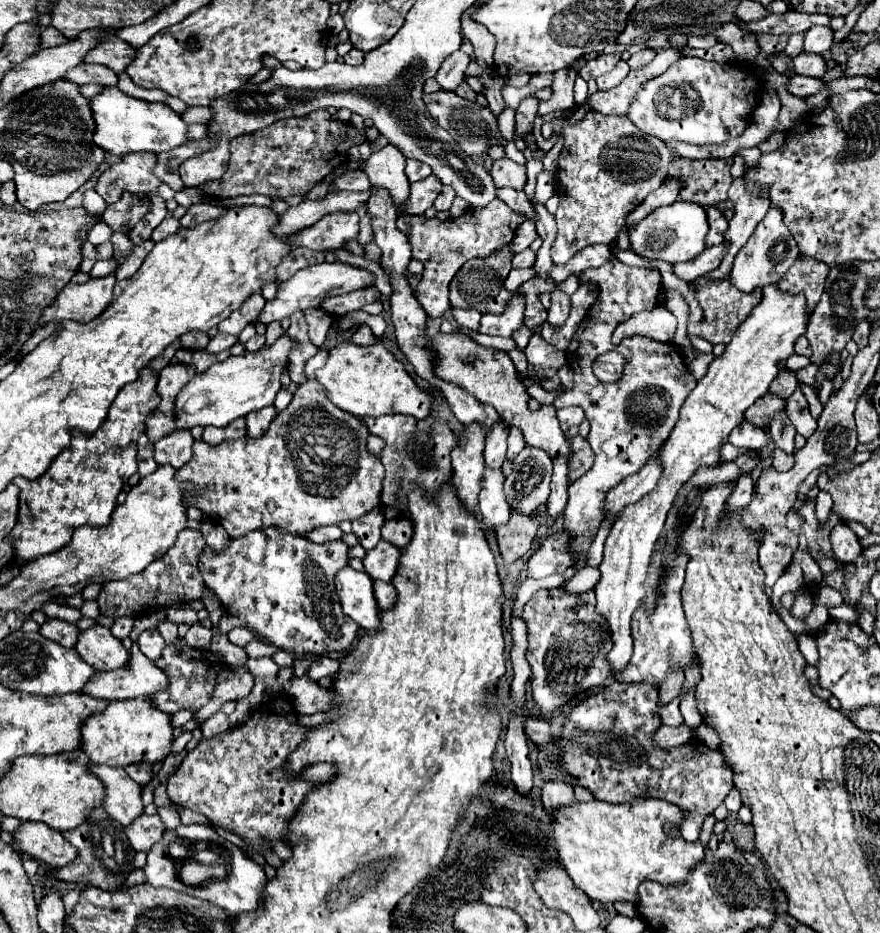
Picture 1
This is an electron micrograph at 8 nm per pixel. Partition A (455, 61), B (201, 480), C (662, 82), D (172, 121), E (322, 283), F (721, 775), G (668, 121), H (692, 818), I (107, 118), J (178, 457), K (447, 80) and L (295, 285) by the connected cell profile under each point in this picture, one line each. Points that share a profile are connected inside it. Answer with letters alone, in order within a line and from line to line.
A K
B
C G
D I
E L
F H
J

